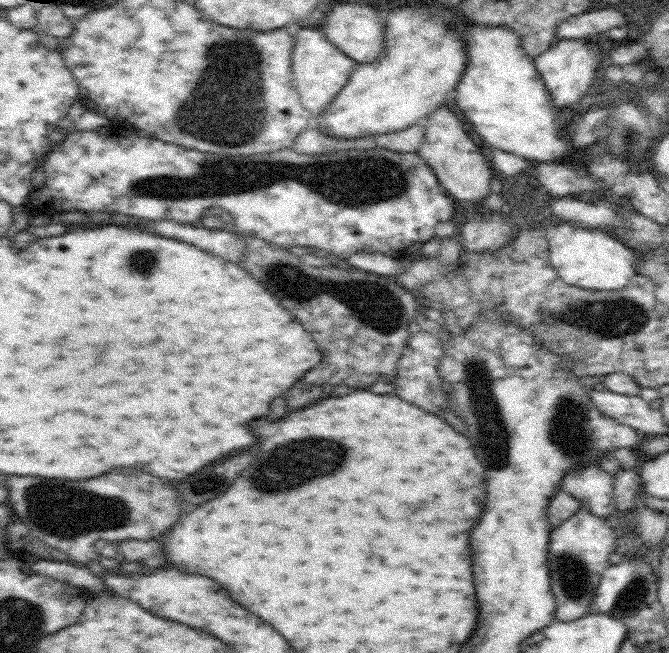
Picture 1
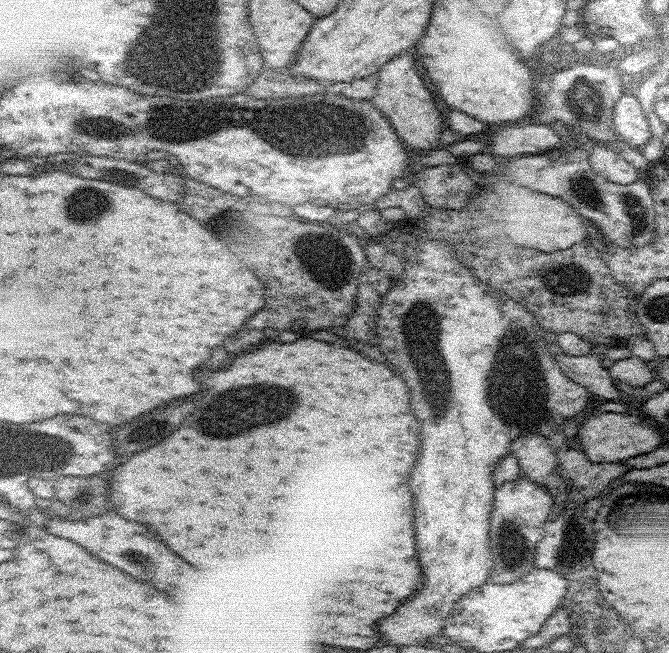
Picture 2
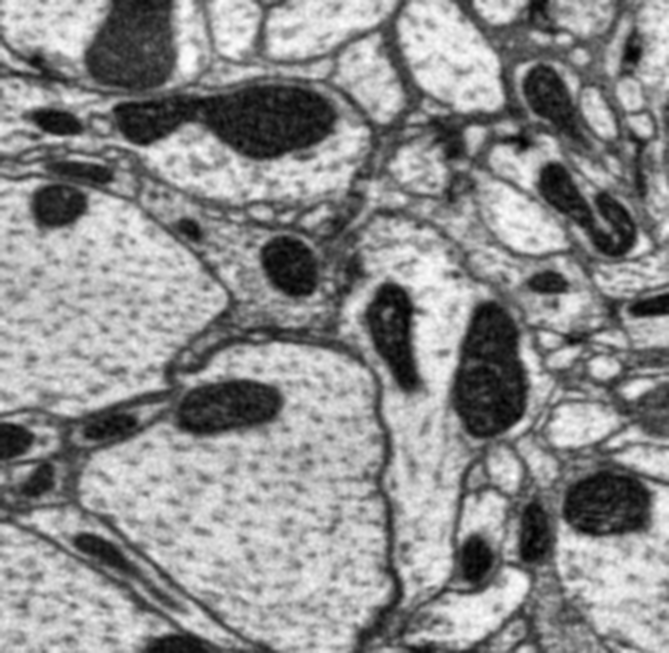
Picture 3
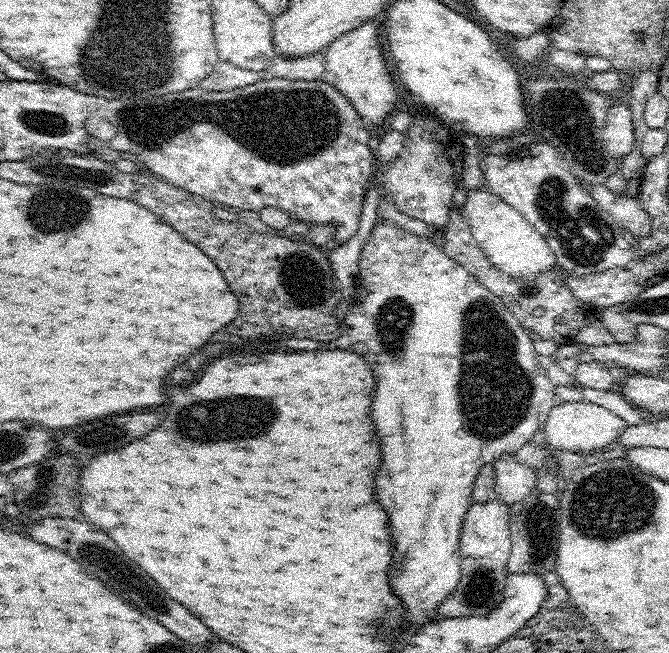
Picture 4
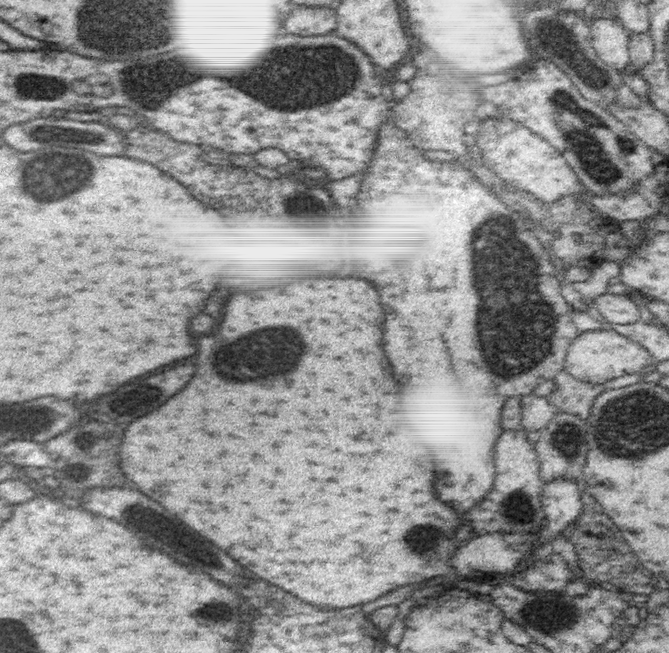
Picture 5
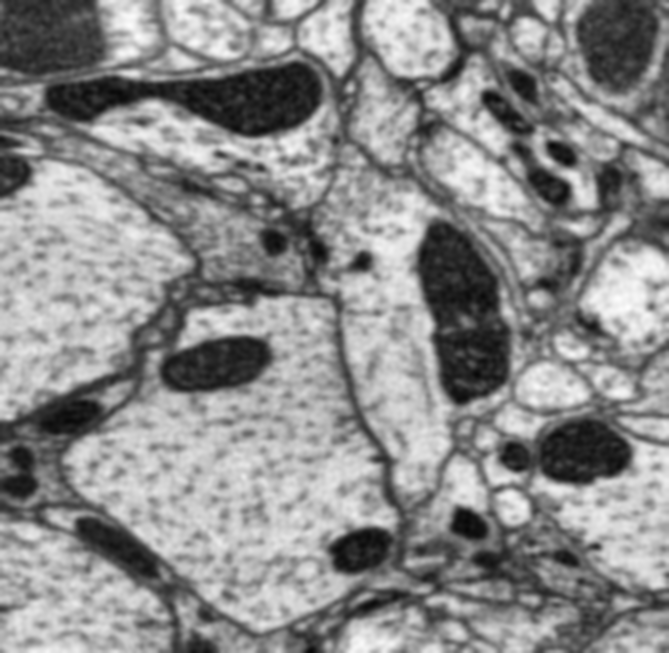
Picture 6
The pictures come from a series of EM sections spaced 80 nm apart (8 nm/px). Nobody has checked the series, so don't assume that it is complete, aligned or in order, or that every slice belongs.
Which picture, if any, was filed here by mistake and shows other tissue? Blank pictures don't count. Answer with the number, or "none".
none

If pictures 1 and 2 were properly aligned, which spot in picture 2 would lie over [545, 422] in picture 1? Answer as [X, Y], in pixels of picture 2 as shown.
[488, 379]

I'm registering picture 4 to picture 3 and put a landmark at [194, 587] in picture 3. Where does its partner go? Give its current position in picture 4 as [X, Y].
[180, 588]

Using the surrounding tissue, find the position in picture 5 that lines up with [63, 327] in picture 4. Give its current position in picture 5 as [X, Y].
[80, 292]

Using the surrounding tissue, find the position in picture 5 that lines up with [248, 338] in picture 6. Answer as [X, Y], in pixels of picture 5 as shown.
[290, 325]

